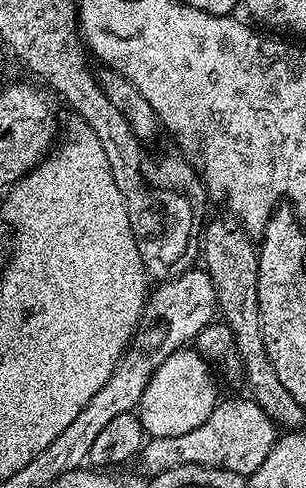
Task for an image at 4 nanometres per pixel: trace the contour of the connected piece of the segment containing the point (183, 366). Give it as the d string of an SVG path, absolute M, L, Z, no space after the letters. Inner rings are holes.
M184 348L173 352L153 372L145 392L141 396L137 413L143 425L144 435L152 438L161 436L185 436L185 432L193 432L193 428L201 428L217 403L221 393L215 387L216 375L212 367L194 348ZM212 374L212 375L211 375Z

